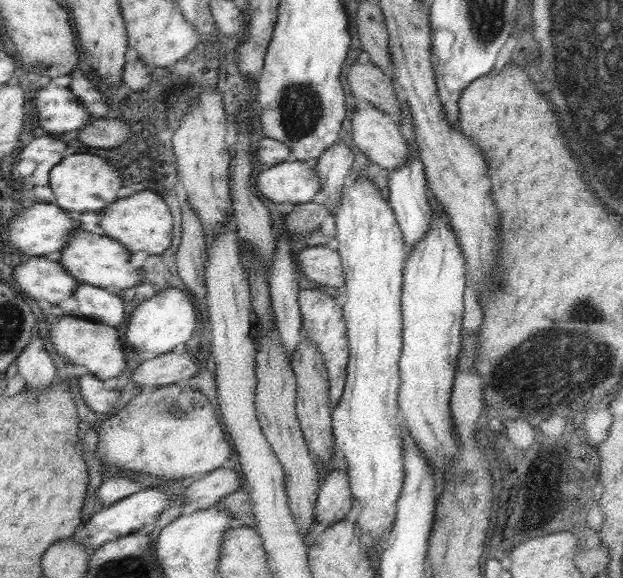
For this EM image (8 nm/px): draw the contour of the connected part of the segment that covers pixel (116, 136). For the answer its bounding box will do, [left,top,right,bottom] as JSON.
[71,117,128,148]

